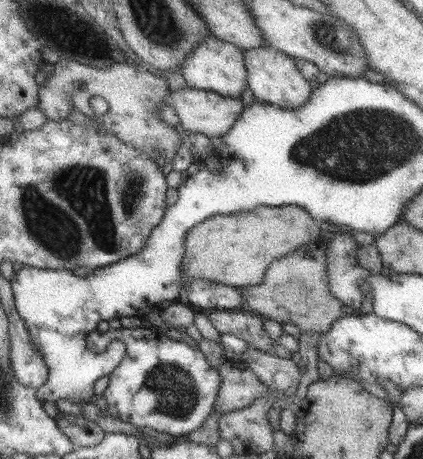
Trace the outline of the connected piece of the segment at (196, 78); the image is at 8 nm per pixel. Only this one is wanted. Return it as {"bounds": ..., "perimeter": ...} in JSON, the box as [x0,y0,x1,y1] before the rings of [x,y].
{"bounds":[178,36,248,97],"perimeter":[[[208,36],[184,58],[178,72],[186,87],[218,93],[221,96],[240,97],[242,89],[248,86],[243,52],[236,45]]]}

